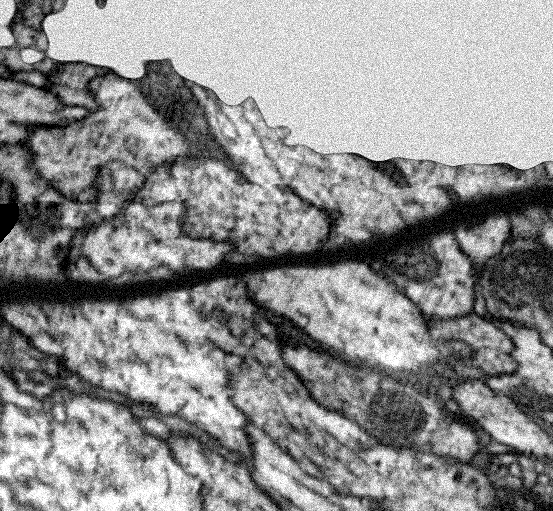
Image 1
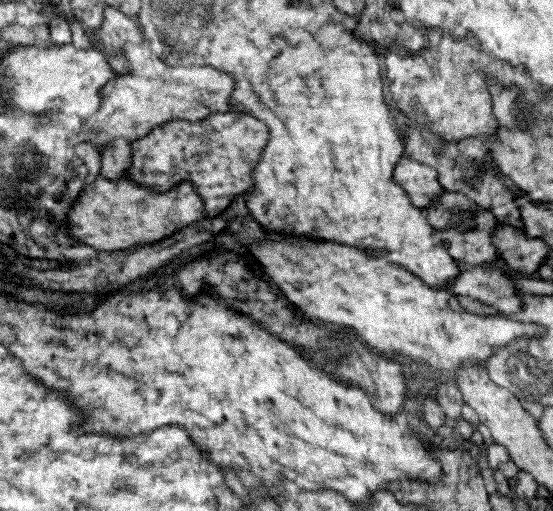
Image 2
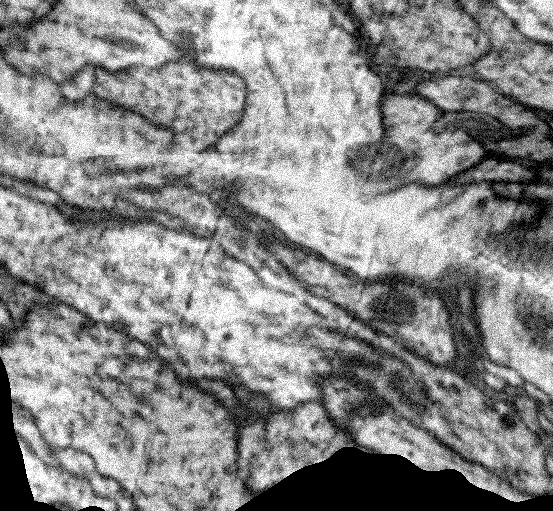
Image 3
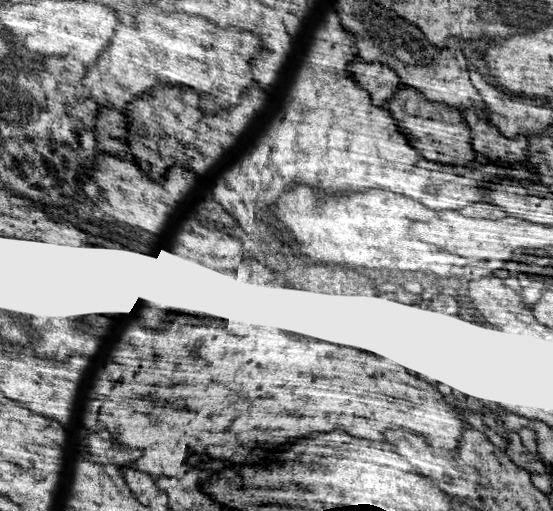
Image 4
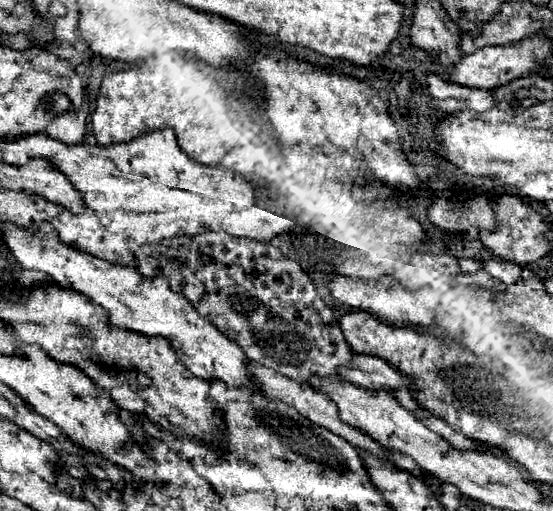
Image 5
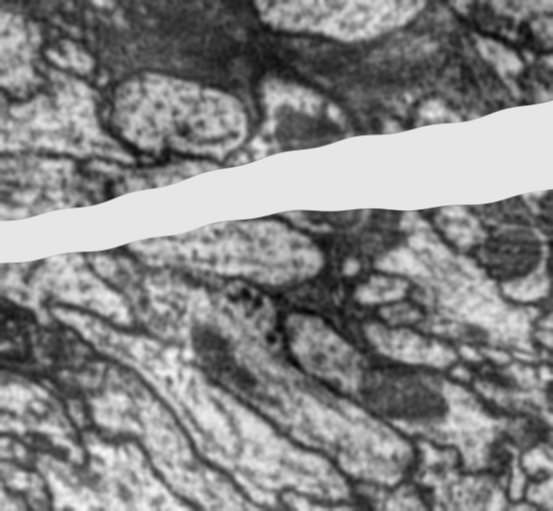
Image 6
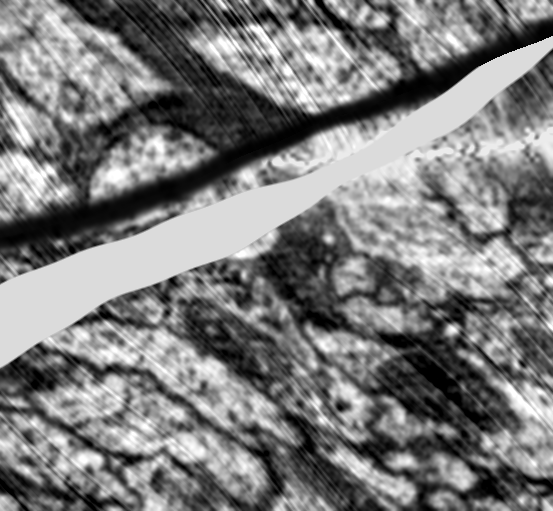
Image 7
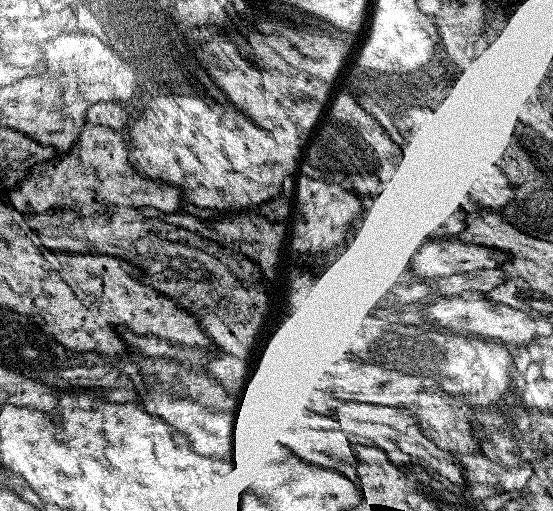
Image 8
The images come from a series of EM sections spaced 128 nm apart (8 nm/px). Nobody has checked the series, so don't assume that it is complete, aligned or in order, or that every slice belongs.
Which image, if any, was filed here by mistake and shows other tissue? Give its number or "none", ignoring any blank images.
none

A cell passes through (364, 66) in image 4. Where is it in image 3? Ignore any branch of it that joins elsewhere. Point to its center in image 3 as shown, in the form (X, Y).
(410, 119)

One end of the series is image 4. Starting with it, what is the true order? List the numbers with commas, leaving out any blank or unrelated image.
4, 2, 3, 1, 8, 6, 7, 5

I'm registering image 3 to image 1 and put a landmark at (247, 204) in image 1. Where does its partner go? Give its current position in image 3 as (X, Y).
(161, 90)

